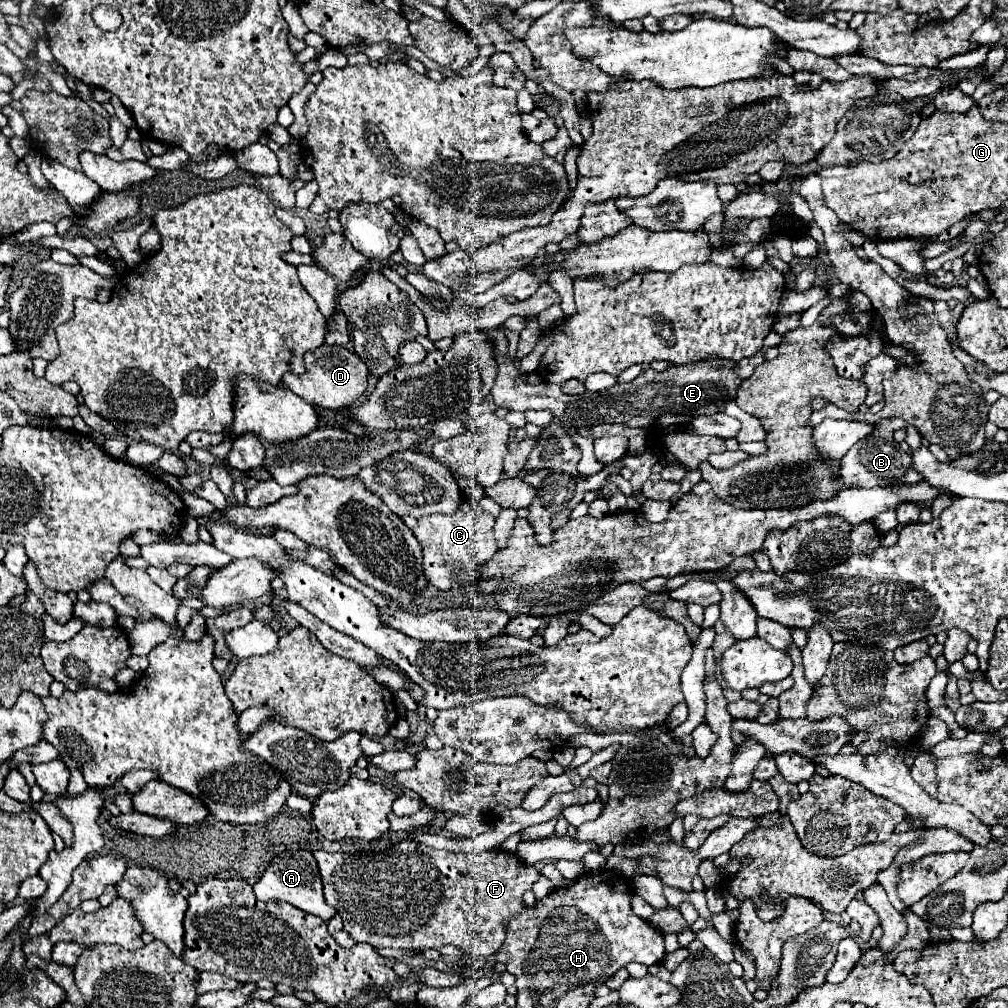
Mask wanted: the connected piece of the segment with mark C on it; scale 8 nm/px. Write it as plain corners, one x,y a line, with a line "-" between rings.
467,499
461,501
453,515
429,515
419,517
413,535
423,549
423,571
429,585
437,589
451,589
457,583
477,585
481,577
481,567
493,559
497,553
497,541
493,537
495,517
485,513
477,505
469,505

